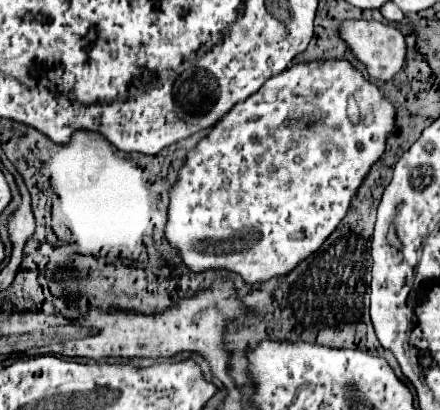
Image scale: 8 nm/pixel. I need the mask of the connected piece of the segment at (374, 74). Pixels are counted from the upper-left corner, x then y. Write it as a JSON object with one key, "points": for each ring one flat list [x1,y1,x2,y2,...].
{"points":[[342,20,340,26,338,26,338,36,340,36,340,40,346,42,352,56,366,66,370,78,374,78,374,80,388,82,404,66,406,42,404,42,402,32,396,26,382,24,382,22,376,22,376,20]]}

